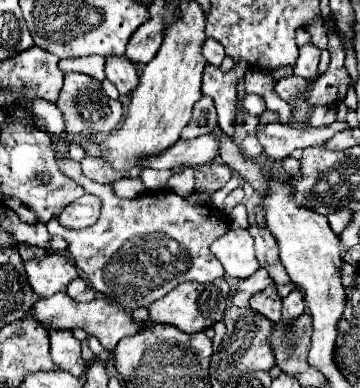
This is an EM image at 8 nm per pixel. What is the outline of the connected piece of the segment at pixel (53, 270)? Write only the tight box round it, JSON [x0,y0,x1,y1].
[23,252,77,298]

